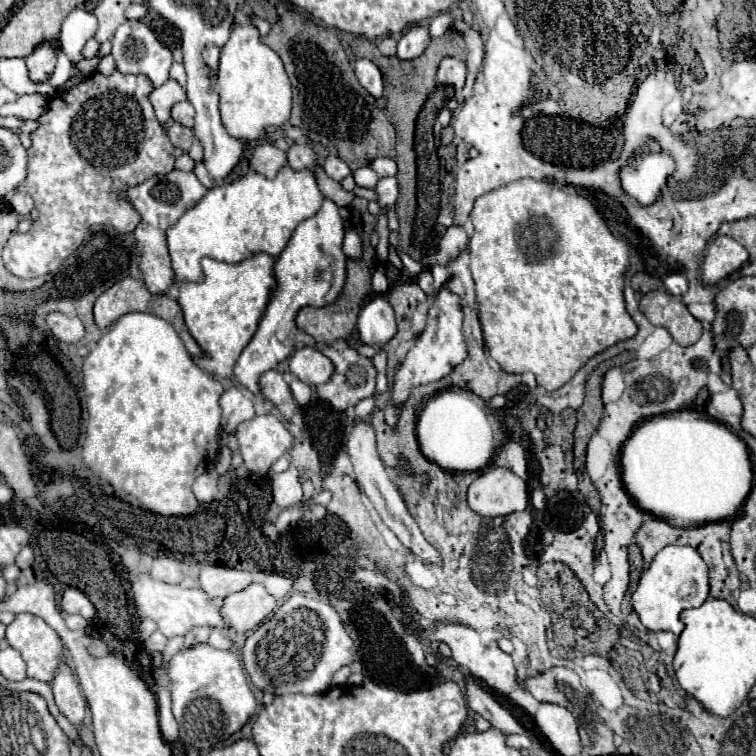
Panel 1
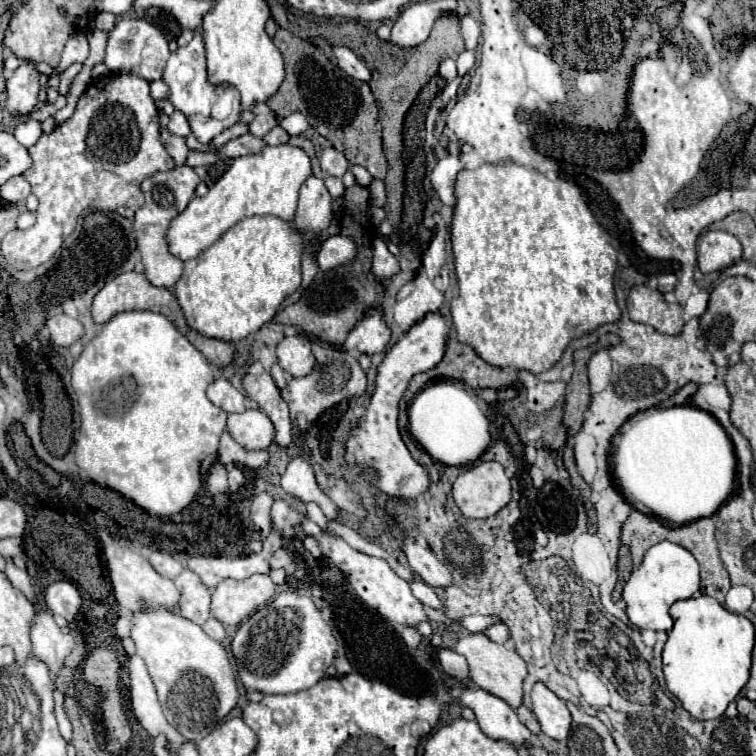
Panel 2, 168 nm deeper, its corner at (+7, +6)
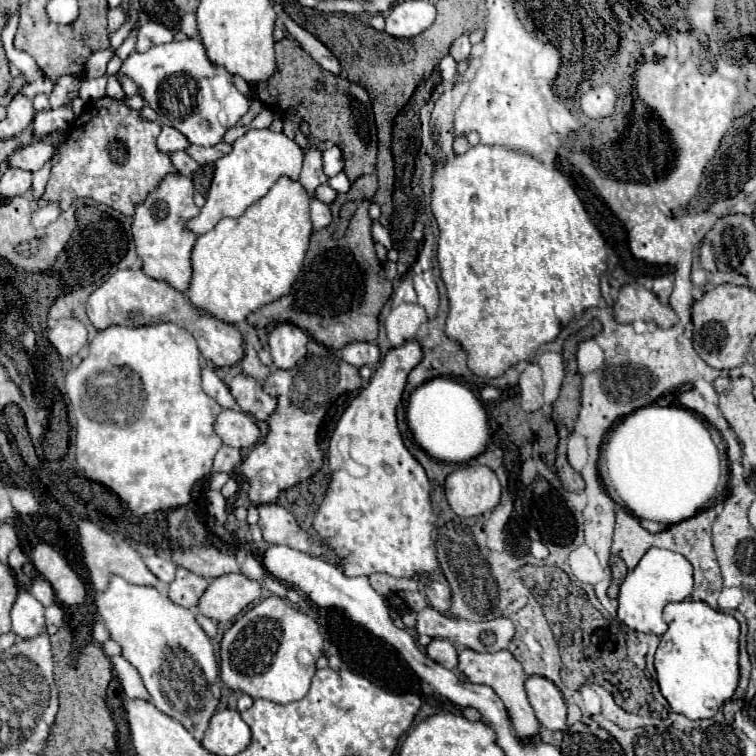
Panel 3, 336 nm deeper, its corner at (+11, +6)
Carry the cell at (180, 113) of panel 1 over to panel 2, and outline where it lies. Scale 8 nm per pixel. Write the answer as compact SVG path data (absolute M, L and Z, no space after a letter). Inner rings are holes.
M173 112L171 114L171 122L169 122L169 126L167 126L173 134L177 134L177 136L187 136L187 134L191 134L191 128L189 128L189 122L185 120L185 114L183 112Z

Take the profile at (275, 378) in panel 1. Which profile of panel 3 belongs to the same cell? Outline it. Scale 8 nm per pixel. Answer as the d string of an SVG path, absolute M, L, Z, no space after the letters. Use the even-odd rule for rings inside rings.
M241 374L235 376L229 384L229 390L239 408L257 420L267 420L271 412L277 408L277 400L269 396L261 388L261 384L251 376L241 376Z

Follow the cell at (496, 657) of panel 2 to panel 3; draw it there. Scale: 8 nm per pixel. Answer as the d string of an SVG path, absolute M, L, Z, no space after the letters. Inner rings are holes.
M463 650L463 652L459 652L459 670L469 678L469 682L485 684L485 686L493 688L493 692L503 700L507 714L509 714L509 720L511 720L513 734L519 740L525 742L525 740L539 738L539 720L537 720L537 716L535 716L535 712L527 700L527 694L525 694L523 668L513 658L513 654L509 650L499 650L495 654L479 654L473 650Z

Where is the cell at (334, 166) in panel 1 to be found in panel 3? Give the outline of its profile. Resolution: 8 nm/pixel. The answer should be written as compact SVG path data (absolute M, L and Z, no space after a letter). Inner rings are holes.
M329 146L323 152L323 168L325 168L327 176L335 176L343 170L343 154L337 146Z

